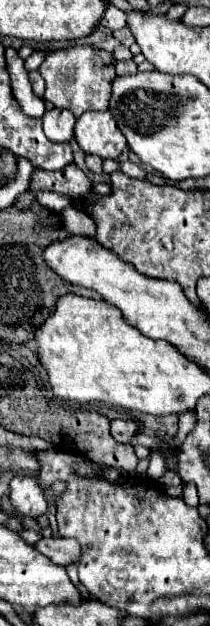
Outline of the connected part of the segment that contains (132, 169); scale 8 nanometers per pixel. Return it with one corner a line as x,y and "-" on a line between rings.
123,160
123,162
119,162
119,168
121,168
127,176
131,176
131,178
145,178
145,170
139,168
137,164
133,164
131,160

